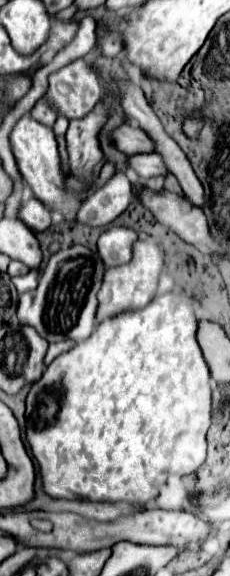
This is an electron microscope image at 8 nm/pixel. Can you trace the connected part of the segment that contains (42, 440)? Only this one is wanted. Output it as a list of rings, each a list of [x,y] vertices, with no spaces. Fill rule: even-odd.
[[[164,293],[154,297],[146,307],[118,313],[114,317],[104,319],[96,331],[76,341],[74,347],[62,355],[58,355],[42,373],[42,377],[32,383],[28,399],[26,399],[26,439],[32,447],[36,461],[40,463],[44,491],[56,499],[86,499],[86,501],[128,501],[128,503],[148,503],[158,497],[160,487],[166,483],[170,475],[188,475],[194,473],[206,459],[206,433],[212,427],[212,387],[210,387],[210,369],[200,351],[196,331],[198,317],[194,313],[194,305],[198,299],[188,293]]]

